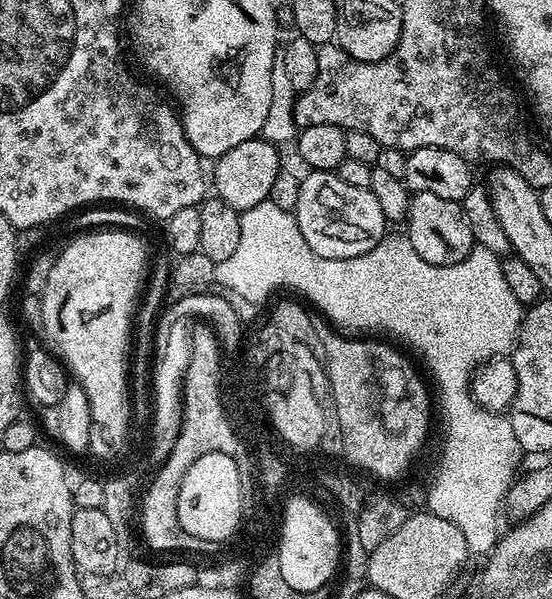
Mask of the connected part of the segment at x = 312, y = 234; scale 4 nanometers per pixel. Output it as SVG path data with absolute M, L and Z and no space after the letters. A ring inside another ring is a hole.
M311 172L300 184L300 200L293 210L298 227L312 252L325 258L355 258L368 252L388 234L380 200L371 190L344 184L336 172Z

